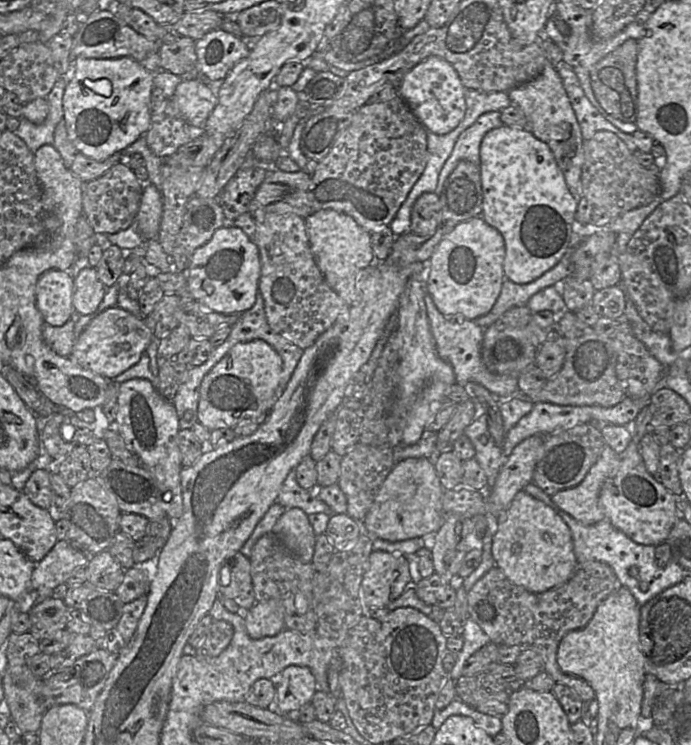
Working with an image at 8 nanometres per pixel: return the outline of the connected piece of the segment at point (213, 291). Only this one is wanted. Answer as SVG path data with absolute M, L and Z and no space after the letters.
M224 226L194 252L188 268L187 288L195 301L205 309L240 315L256 302L260 274L261 259L256 244L240 228Z

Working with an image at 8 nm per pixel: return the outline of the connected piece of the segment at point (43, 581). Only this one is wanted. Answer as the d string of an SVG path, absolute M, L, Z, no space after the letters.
M66 540L57 541L46 556L35 564L29 591L50 597L57 586L65 583L77 568L85 567L89 560L89 554Z

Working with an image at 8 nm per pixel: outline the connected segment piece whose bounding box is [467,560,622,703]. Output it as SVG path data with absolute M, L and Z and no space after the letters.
M595 560L578 563L567 582L542 593L529 592L513 584L499 567L494 566L474 584L467 594L467 601L470 617L492 642L535 651L543 659L544 671L555 683L571 688L583 702L589 703L596 698L594 690L584 679L560 669L557 663L558 646L567 633L584 628L598 605L620 587L612 568Z

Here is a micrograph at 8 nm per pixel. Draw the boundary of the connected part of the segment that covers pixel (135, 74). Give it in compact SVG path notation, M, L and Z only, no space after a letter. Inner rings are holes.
M126 56L110 59L77 57L74 63L70 64L70 74L71 80L67 83L63 96L63 120L68 136L78 152L96 161L104 161L113 154L121 152L140 136L145 136L151 125L150 100L154 88L154 73ZM86 79L110 81L112 94L105 97L93 92L85 86Z

